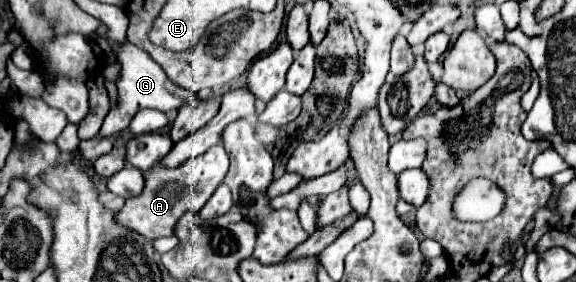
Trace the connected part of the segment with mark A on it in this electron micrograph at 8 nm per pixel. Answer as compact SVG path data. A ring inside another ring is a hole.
M222 144L212 146L204 154L186 160L178 168L164 168L158 164L154 170L144 174L144 180L146 180L144 192L138 198L126 200L124 208L114 218L120 226L146 236L148 240L172 236L174 224L178 222L178 218L186 210L200 212L200 208L208 202L212 192L224 182L226 170L228 170L228 154Z

